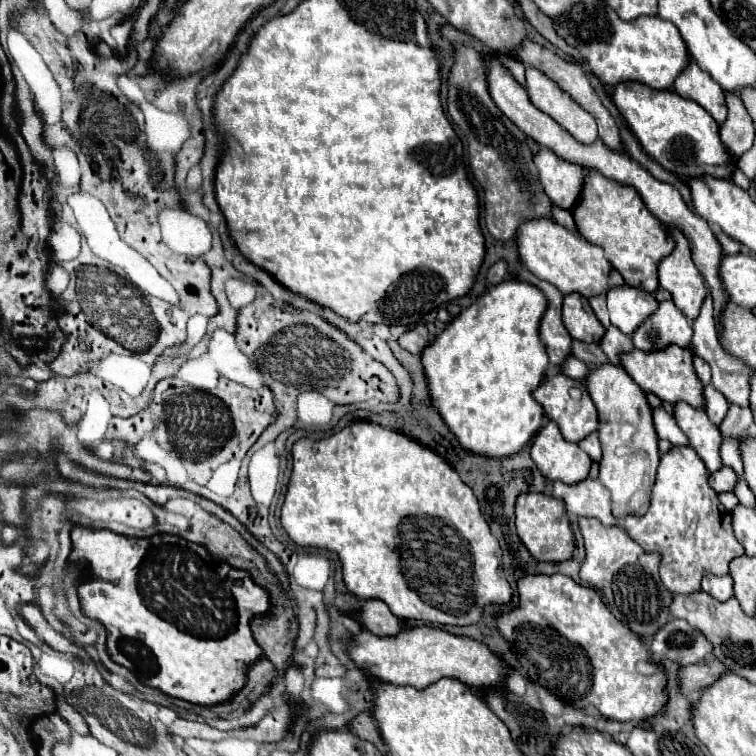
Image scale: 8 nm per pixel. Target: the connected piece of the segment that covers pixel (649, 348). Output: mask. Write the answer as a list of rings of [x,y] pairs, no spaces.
[[[660,302],[656,314],[644,322],[632,334],[632,344],[642,352],[654,352],[664,350],[672,344],[680,348],[690,348],[692,342],[692,324],[672,302]]]

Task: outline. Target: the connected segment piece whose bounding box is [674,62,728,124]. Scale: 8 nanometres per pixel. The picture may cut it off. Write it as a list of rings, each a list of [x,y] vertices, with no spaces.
[[[690,62],[688,68],[678,76],[678,80],[674,82],[674,90],[676,94],[700,104],[718,124],[724,122],[728,112],[724,90],[712,80],[706,70],[698,68],[696,62]]]

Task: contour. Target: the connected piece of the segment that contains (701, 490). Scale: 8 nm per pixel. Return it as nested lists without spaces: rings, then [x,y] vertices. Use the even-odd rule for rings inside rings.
[[[674,446],[668,454],[662,454],[656,484],[652,488],[652,498],[646,514],[642,516],[628,516],[624,520],[624,528],[632,540],[636,540],[646,552],[660,552],[662,564],[660,564],[660,578],[664,586],[672,594],[692,594],[700,592],[700,582],[706,574],[726,576],[728,564],[744,554],[744,548],[734,536],[732,530],[732,516],[730,512],[720,504],[718,494],[708,484],[708,470],[702,462],[702,458],[696,454],[690,446]]]

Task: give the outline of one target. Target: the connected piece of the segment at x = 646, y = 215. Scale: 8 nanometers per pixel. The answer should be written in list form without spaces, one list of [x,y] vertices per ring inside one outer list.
[[[590,172],[582,192],[582,202],[574,208],[574,220],[578,232],[600,246],[612,266],[622,274],[628,286],[656,292],[658,288],[658,262],[674,250],[674,238],[670,228],[650,214],[640,194],[626,184],[604,178],[600,172]]]

